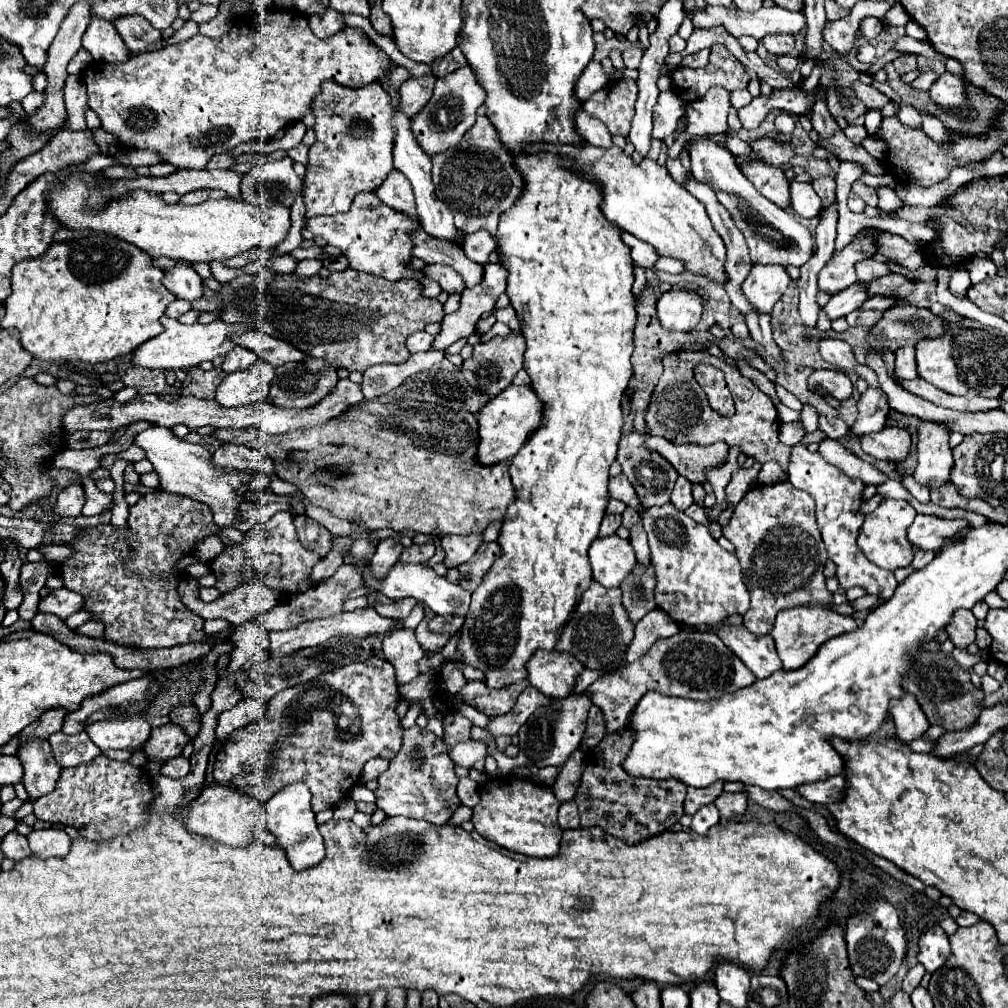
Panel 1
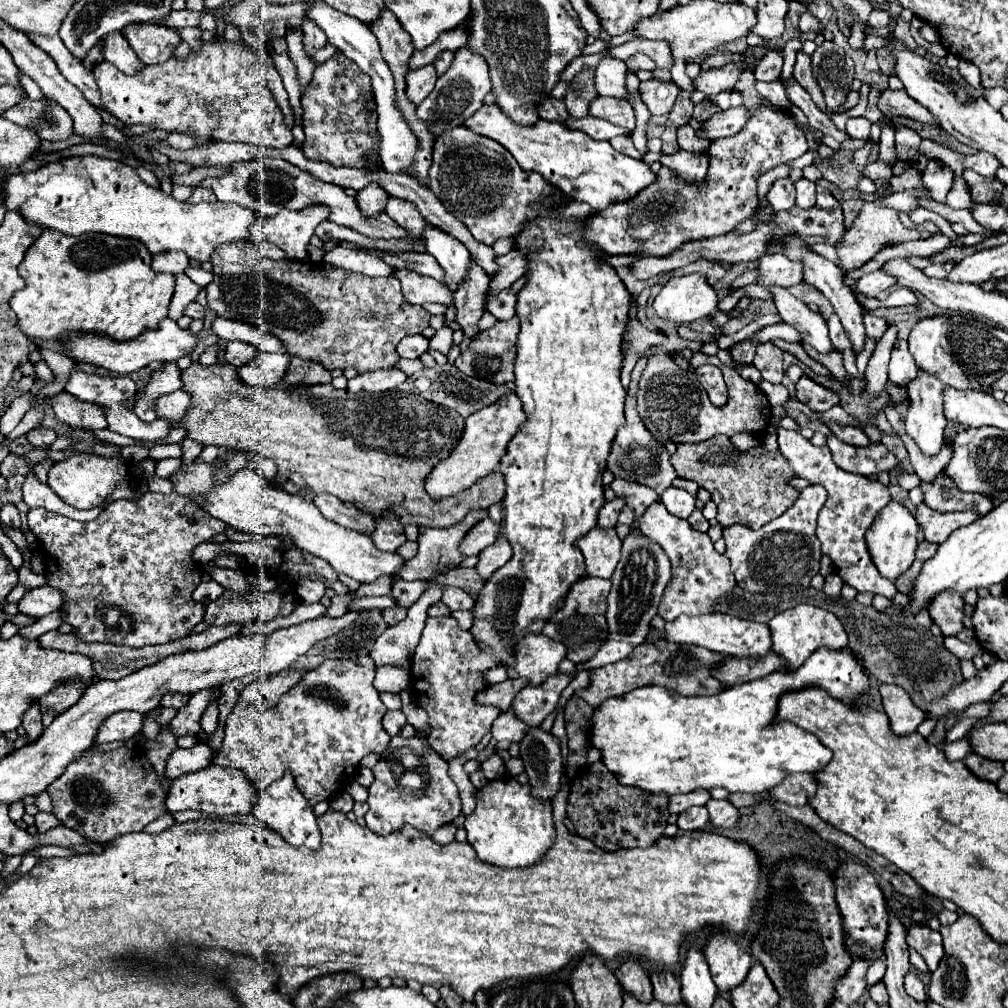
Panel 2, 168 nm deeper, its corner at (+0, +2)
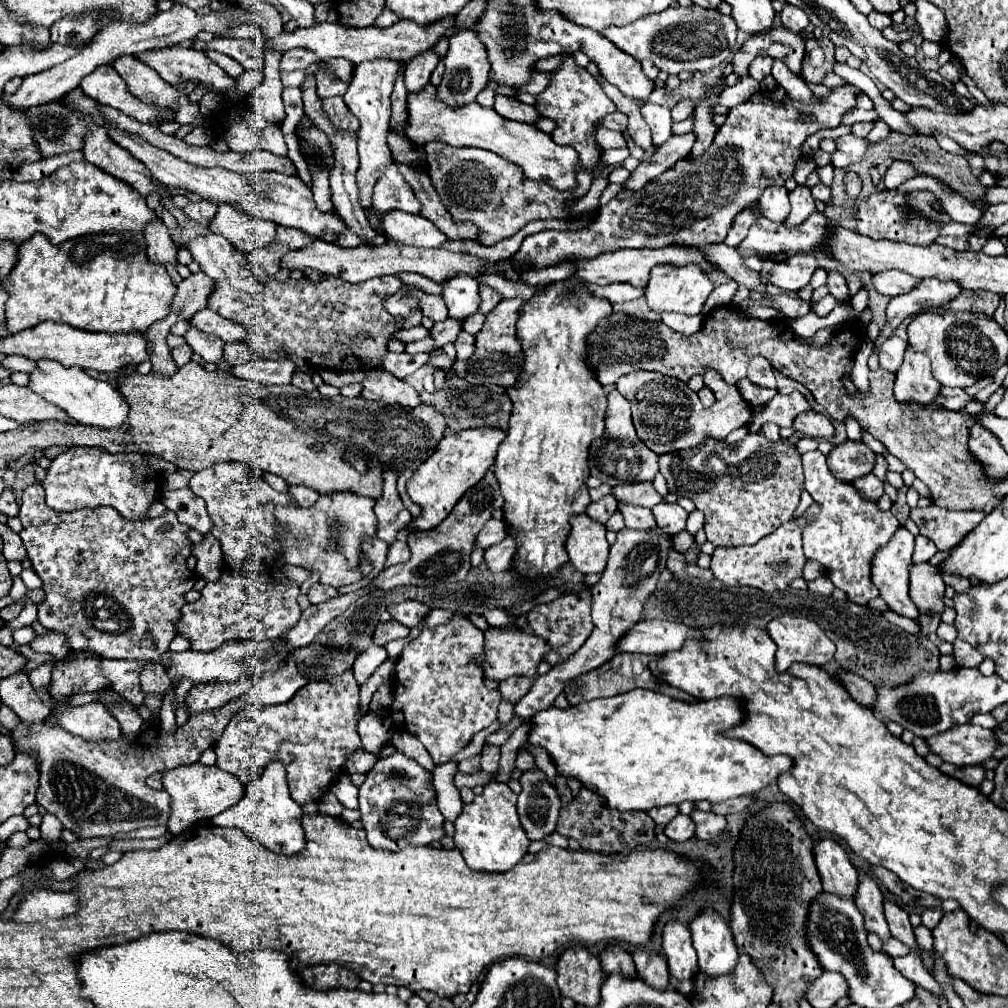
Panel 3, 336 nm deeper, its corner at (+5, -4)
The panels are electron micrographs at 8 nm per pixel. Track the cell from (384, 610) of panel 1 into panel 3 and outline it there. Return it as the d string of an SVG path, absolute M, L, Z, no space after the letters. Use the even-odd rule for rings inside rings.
M389 620L389 622L383 622L383 624L377 624L377 630L373 634L373 644L379 644L379 646L385 646L389 640L395 640L395 638L405 638L409 636L409 628L395 622L395 620Z

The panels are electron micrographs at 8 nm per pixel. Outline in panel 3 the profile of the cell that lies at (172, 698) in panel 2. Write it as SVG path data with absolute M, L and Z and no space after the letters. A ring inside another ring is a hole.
M147 662L147 666L143 666L143 674L141 676L141 688L145 694L165 694L167 688L171 688L171 680L167 678L165 668L159 662Z

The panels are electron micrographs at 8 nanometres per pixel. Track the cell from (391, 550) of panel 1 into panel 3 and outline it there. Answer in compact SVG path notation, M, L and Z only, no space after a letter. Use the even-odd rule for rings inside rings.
M397 470L383 472L383 494L381 498L377 498L377 504L375 504L375 516L379 520L377 538L389 544L407 526L407 522L411 522L411 514L403 506L397 492L397 478L399 478Z

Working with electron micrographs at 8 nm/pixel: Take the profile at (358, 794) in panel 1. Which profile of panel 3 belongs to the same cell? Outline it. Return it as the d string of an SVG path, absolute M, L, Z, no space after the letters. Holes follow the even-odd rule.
M339 774L333 784L331 784L331 792L337 796L337 800L345 806L345 808L357 808L357 786L351 784L347 774Z

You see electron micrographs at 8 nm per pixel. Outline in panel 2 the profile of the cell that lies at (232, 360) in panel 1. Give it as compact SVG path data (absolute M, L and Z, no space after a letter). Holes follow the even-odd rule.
M228 342L226 348L226 362L232 366L244 366L246 362L250 362L256 356L256 348L252 348L250 344L244 342Z

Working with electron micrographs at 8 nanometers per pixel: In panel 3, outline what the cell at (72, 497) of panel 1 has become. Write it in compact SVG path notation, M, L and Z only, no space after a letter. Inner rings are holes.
M71 446L51 462L43 488L47 506L57 512L111 506L123 518L143 520L147 518L149 506L161 498L163 482L163 474L149 466L145 454L111 454L99 448Z

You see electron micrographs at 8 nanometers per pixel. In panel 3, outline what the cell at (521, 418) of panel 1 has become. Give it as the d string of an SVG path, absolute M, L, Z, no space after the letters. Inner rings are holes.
M477 428L477 430L463 430L457 434L443 436L435 448L435 452L413 472L413 476L407 480L407 494L411 502L421 506L421 514L413 518L413 522L407 524L411 530L431 530L447 514L453 510L455 502L471 488L483 474L491 468L497 456L497 448L503 442L505 432L503 430L491 430L491 428Z

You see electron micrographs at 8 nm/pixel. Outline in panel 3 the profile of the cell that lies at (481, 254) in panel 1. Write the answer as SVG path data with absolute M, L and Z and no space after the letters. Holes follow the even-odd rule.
M443 320L439 324L433 324L433 328L429 330L429 336L435 340L435 350L441 350L447 342L455 342L457 334L461 332L461 326L457 320Z

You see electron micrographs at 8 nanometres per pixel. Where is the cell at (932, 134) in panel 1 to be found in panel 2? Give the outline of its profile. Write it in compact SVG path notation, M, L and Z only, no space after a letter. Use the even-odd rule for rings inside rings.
M964 170L964 180L970 186L970 194L972 194L974 202L990 204L990 202L1000 200L1000 192L1004 188L1004 184L1000 180L986 180L984 176L980 176L974 170Z

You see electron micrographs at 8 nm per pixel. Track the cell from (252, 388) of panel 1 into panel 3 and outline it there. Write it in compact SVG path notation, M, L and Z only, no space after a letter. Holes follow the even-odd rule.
M257 354L249 362L233 368L233 376L255 380L265 386L291 384L293 372L295 372L295 364L289 358L273 360L273 358L263 358Z

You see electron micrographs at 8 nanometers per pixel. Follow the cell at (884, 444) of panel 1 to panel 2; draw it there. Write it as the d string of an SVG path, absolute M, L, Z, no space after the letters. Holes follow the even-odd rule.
M828 422L830 430L834 432L834 436L838 436L842 442L846 444L852 444L852 446L864 446L864 444L870 444L872 440L864 434L862 428L856 428L856 426L840 426L836 422Z

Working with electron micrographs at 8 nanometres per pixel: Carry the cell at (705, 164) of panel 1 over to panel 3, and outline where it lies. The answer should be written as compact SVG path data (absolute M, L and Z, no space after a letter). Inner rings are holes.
M641 102L641 116L651 126L653 132L653 144L661 146L671 138L671 112L669 108L663 108L653 102Z

